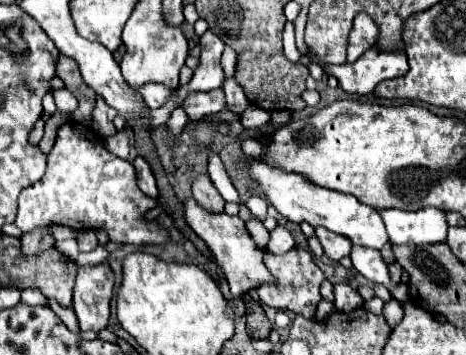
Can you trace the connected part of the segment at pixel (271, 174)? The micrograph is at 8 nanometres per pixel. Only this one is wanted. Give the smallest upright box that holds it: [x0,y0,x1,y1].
[237,157,389,249]

